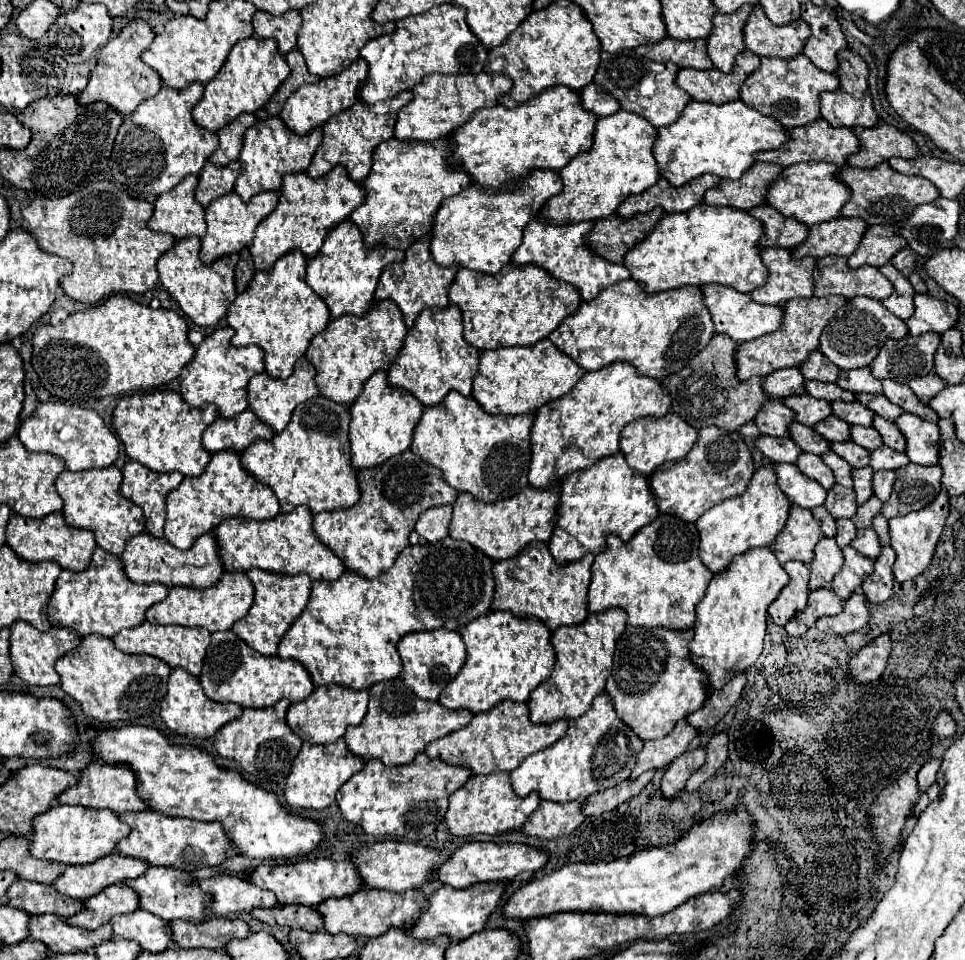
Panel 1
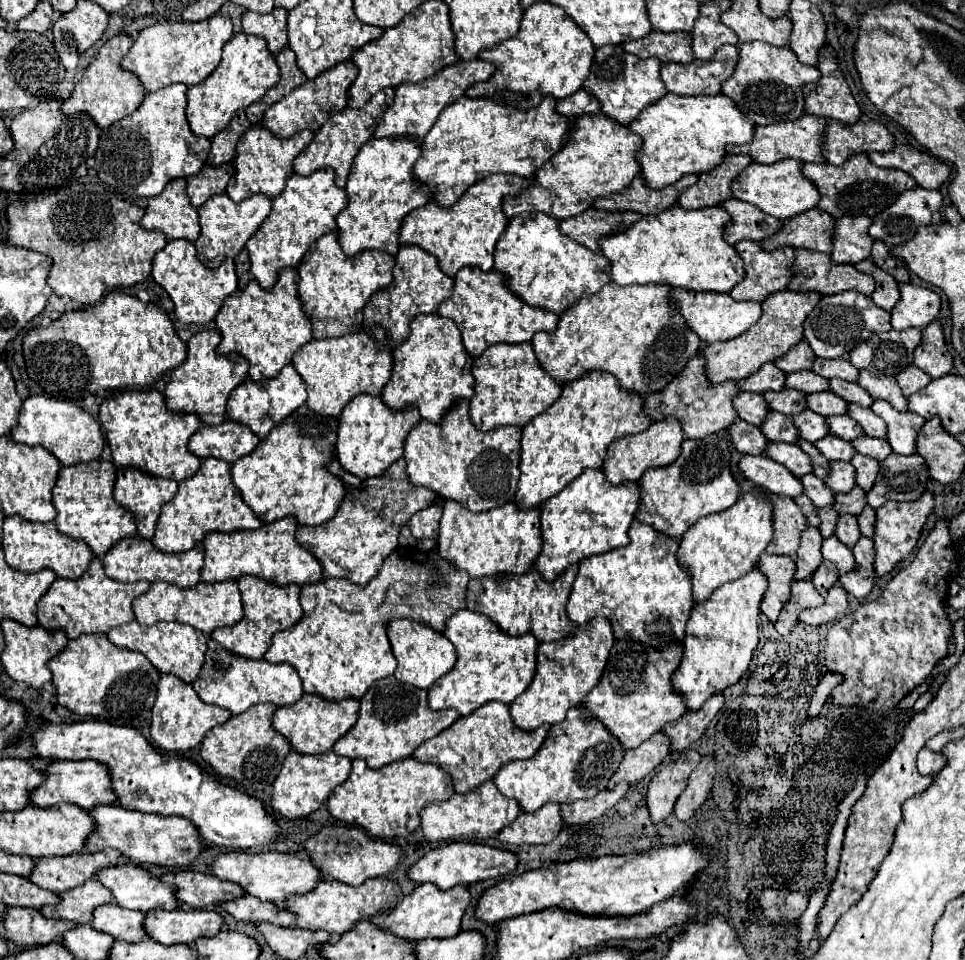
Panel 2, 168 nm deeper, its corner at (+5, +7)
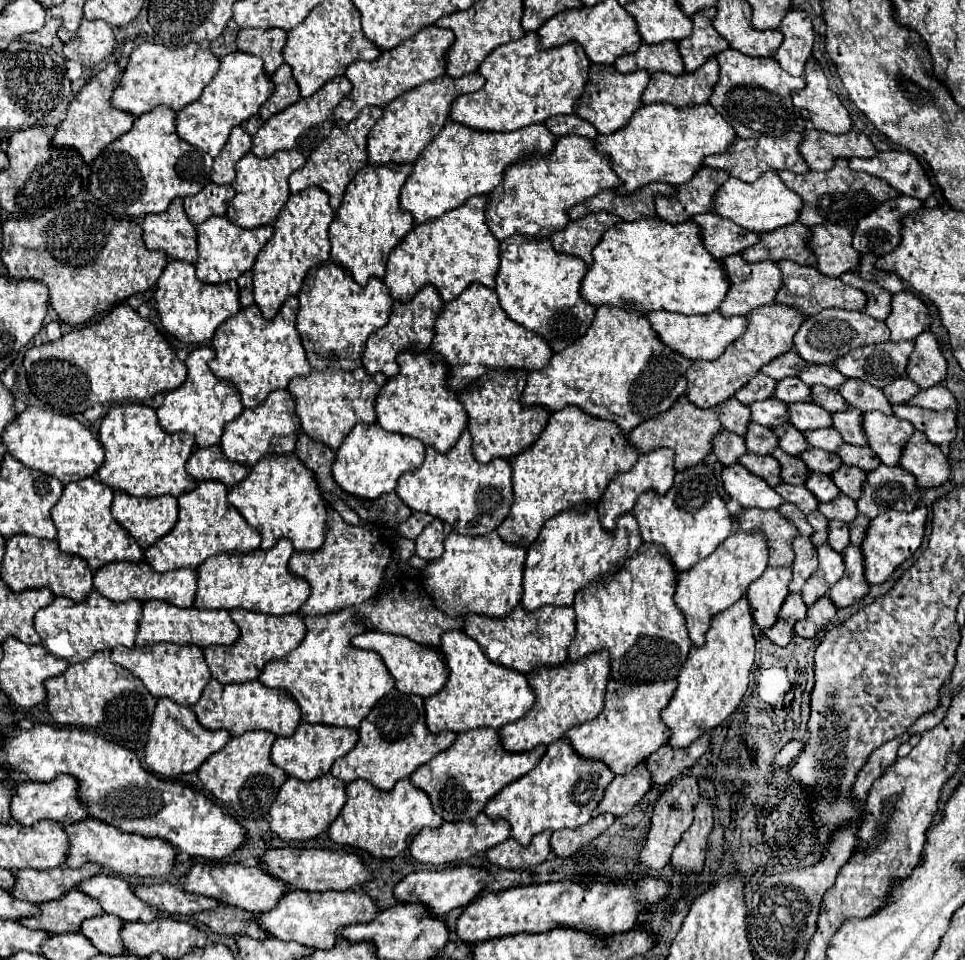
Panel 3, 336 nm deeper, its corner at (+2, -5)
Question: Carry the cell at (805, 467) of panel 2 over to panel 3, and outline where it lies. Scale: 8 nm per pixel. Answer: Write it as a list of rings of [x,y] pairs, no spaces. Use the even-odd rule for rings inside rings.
[[[745,454],[741,458],[741,466],[747,466],[747,470],[759,478],[763,478],[771,488],[781,484],[779,478],[779,462],[775,458],[767,456],[757,456],[757,454]]]

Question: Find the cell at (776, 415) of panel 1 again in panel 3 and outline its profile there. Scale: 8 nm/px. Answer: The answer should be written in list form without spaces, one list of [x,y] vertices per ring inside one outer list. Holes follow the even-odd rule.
[[[727,398],[725,402],[721,402],[717,408],[717,414],[719,414],[719,420],[721,420],[721,426],[729,432],[735,432],[739,436],[745,434],[745,428],[749,424],[749,416],[751,412],[747,410],[747,406],[743,406],[739,400],[735,398]]]

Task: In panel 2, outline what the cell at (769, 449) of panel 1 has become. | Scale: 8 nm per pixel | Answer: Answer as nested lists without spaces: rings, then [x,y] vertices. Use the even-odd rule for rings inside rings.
[[[740,418],[734,420],[730,428],[730,436],[732,436],[734,448],[742,454],[764,454],[766,446],[770,444],[758,426],[752,426]]]

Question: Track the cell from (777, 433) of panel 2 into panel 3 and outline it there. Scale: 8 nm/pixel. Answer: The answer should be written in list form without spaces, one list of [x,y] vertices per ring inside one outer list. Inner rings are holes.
[[[749,424],[743,440],[747,444],[747,452],[753,454],[769,454],[775,448],[775,434],[759,424]]]

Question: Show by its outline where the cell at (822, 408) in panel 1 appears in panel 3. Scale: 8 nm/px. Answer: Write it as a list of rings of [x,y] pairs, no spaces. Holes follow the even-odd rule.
[[[767,398],[749,404],[751,410],[751,422],[761,424],[761,426],[779,426],[787,422],[787,404],[779,402],[777,398]]]

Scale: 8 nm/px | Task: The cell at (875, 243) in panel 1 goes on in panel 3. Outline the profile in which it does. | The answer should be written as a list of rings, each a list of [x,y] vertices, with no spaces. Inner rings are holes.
[[[819,224],[809,228],[811,238],[807,246],[817,258],[817,270],[825,276],[837,278],[839,274],[855,270],[859,252],[851,246],[853,230],[839,224]]]

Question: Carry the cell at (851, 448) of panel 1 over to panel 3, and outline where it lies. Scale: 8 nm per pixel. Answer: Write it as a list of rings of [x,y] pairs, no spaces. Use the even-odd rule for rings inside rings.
[[[807,448],[797,458],[801,458],[811,472],[831,474],[833,470],[837,470],[841,466],[839,458],[835,458],[833,452],[825,452],[825,450],[819,450],[819,448]]]

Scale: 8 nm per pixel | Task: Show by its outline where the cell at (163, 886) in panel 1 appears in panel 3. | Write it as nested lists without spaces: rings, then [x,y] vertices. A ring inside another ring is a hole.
[[[97,874],[79,882],[77,886],[83,894],[95,898],[105,914],[115,914],[125,922],[151,922],[159,916],[153,906],[135,898],[129,884],[119,876]]]

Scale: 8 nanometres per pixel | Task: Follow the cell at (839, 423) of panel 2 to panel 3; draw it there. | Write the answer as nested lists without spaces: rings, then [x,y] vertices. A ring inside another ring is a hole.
[[[821,428],[821,430],[807,430],[805,440],[809,446],[813,448],[821,448],[827,452],[835,452],[843,442],[839,442],[839,434],[835,434],[835,430],[831,428]]]

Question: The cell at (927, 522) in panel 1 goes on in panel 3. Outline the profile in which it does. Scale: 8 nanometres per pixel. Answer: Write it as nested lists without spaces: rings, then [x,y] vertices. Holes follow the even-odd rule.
[[[919,506],[913,512],[895,512],[895,510],[889,510],[889,512],[873,518],[869,522],[867,534],[865,534],[865,538],[863,538],[861,546],[859,546],[861,554],[863,554],[865,580],[869,584],[883,584],[901,562],[905,562],[907,558],[911,558],[915,554],[915,550],[923,542],[925,520],[927,520],[927,508]]]

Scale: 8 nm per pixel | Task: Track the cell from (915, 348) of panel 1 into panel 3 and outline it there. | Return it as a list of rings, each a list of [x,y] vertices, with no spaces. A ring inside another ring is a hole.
[[[883,342],[849,350],[835,360],[835,368],[845,378],[857,378],[871,382],[873,386],[887,386],[893,380],[905,376],[907,358],[913,350],[913,342]]]

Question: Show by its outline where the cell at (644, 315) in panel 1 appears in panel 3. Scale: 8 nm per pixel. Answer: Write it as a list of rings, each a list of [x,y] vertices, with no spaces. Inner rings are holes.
[[[615,306],[599,308],[595,312],[595,320],[589,326],[587,334],[579,338],[579,342],[571,344],[563,352],[557,352],[551,356],[549,364],[543,370],[537,370],[535,374],[527,376],[527,386],[521,396],[523,406],[543,406],[549,412],[557,412],[565,406],[577,406],[585,414],[591,414],[593,418],[615,422],[621,432],[629,432],[641,422],[655,418],[657,414],[667,412],[679,396],[687,390],[687,370],[691,366],[691,360],[683,358],[681,354],[673,354],[651,334],[651,326],[647,326],[647,318],[639,314],[637,310],[619,310]]]

